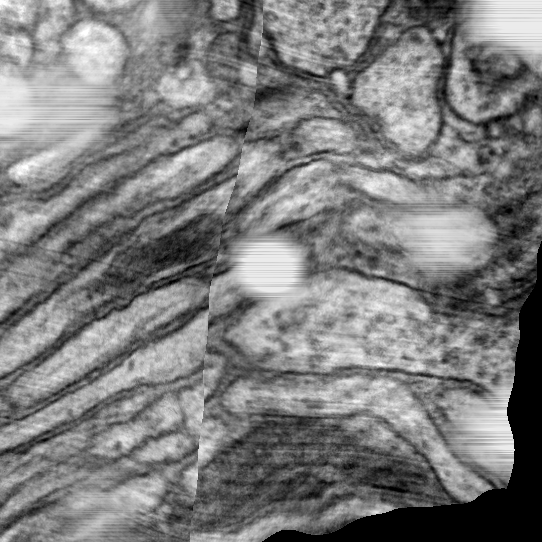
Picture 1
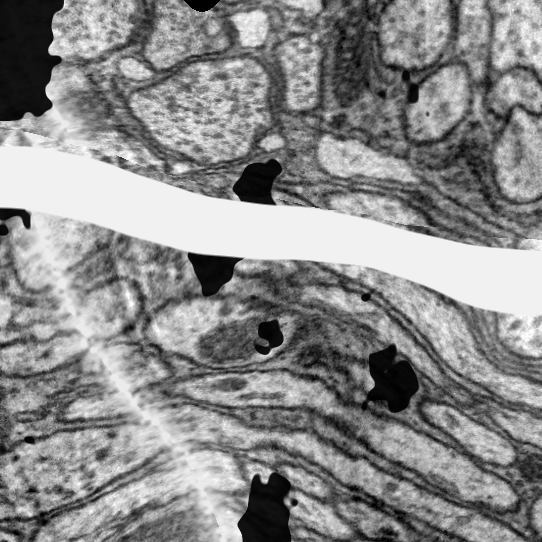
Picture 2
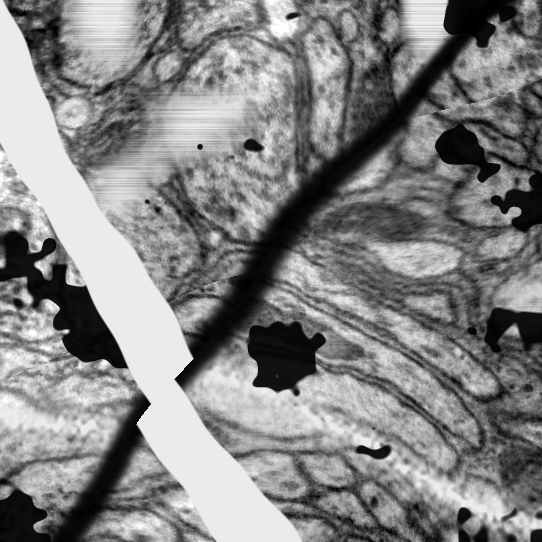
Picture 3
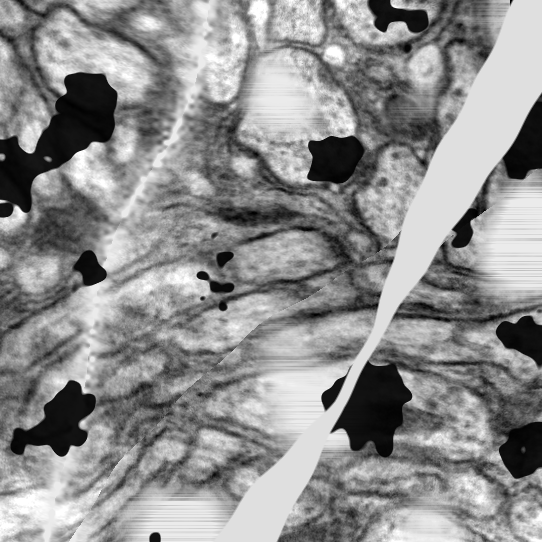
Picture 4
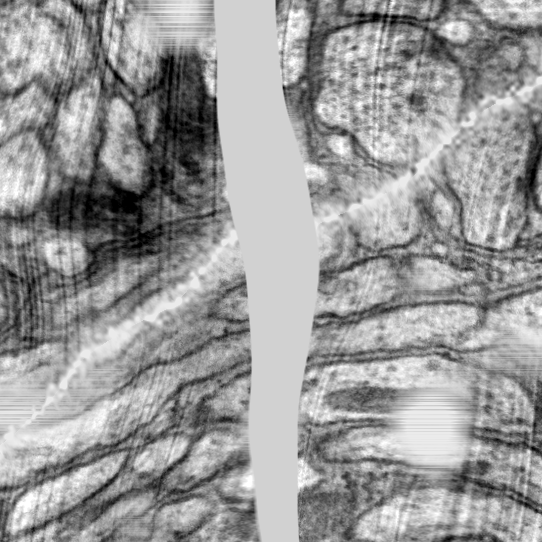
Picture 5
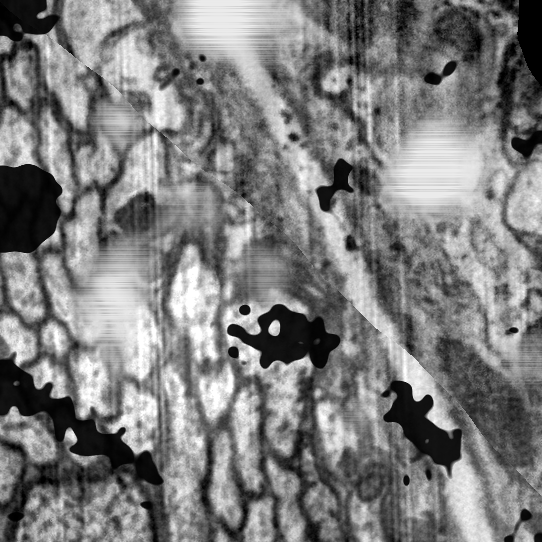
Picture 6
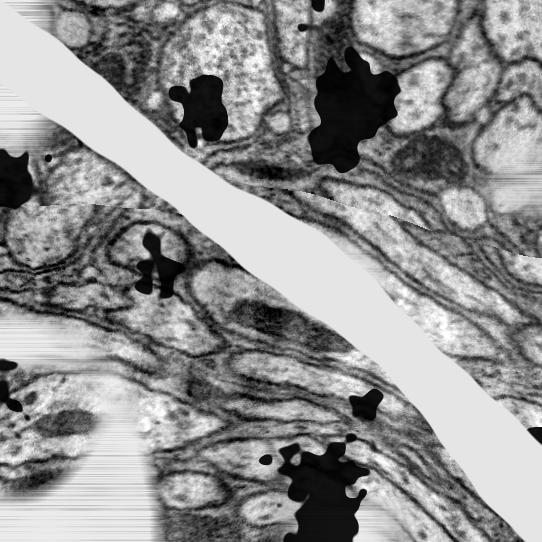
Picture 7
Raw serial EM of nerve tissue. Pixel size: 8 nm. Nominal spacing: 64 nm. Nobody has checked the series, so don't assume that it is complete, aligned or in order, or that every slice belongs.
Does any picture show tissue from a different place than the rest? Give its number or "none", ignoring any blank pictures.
6

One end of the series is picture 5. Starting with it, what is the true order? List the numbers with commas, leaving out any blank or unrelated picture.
5, 4, 7, 3, 1, 2

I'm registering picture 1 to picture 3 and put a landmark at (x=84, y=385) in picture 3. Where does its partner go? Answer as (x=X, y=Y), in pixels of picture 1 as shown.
(x=376, y=178)

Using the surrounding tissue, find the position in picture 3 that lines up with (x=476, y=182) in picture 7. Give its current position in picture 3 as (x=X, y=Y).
(x=449, y=239)

